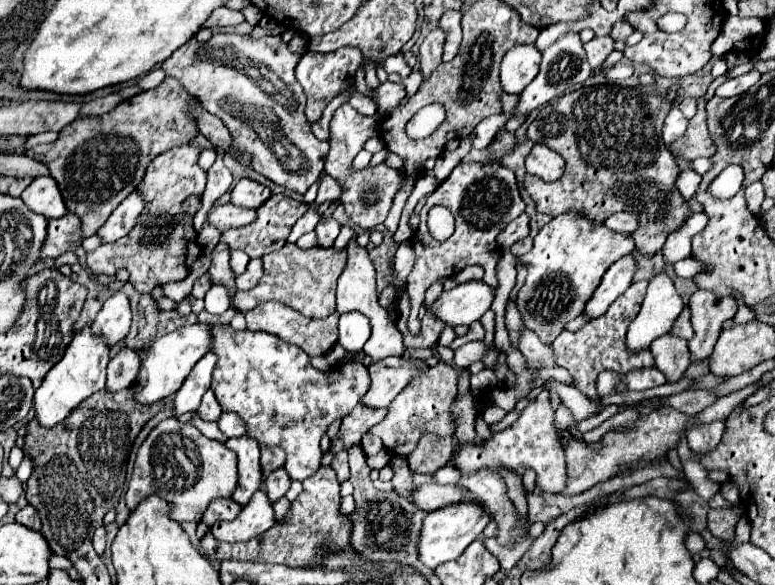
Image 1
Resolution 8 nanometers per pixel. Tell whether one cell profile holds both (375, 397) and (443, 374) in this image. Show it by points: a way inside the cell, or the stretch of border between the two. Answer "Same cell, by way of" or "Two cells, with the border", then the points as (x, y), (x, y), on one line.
Two cells, with the border (386, 409), (393, 402), (393, 399), (409, 384), (410, 378), (414, 374), (423, 372), (428, 367)

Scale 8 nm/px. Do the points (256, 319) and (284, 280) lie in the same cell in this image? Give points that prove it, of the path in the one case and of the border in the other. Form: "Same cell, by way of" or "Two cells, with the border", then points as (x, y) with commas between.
Two cells, with the border (244, 314), (261, 303), (271, 301), (288, 305), (290, 308), (301, 313), (301, 315), (311, 319), (324, 319), (332, 315), (336, 310)

